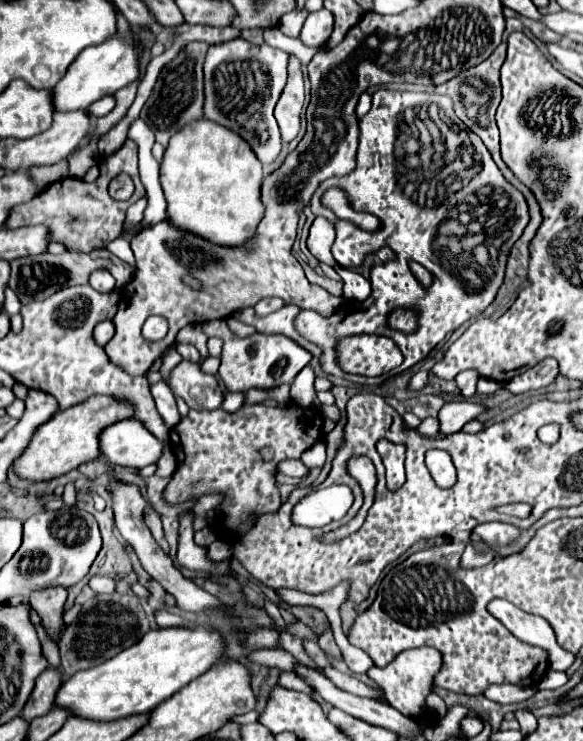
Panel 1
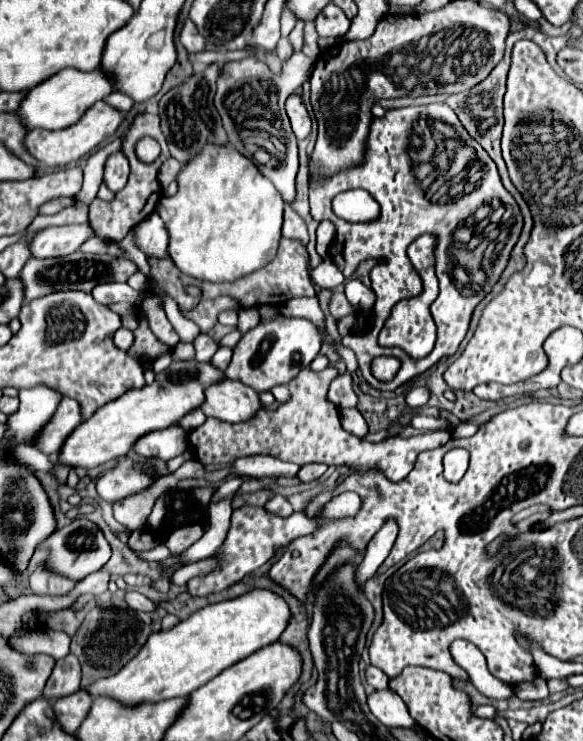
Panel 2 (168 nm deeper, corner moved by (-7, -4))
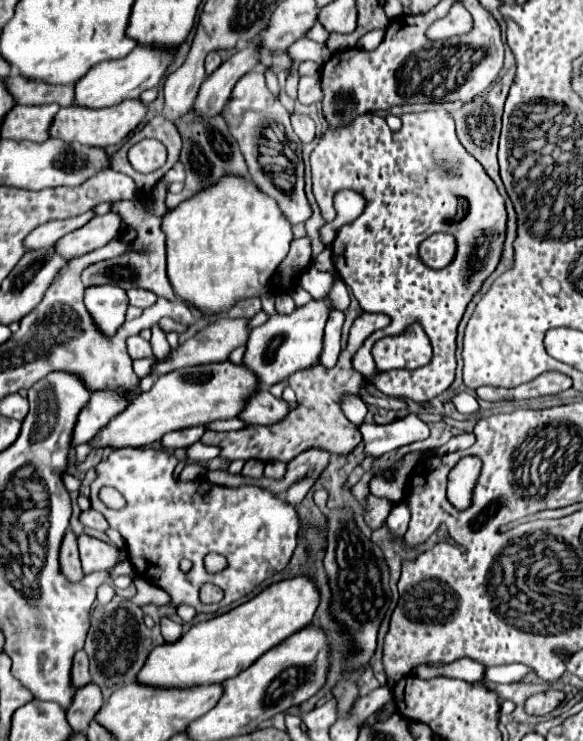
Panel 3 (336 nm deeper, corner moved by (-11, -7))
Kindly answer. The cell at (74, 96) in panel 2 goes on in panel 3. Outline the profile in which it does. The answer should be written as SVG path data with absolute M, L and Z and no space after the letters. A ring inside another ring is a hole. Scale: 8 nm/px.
M136 47L126 57L116 61L104 61L94 65L80 81L74 85L74 105L78 107L90 107L90 109L102 109L118 105L126 99L138 99L142 91L148 87L156 87L162 79L168 63L172 61L174 51L160 51L150 47Z

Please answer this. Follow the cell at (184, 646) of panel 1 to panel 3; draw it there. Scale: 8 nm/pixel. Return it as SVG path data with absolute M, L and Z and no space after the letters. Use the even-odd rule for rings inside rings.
M294 577L274 583L254 599L230 609L228 613L194 623L178 641L154 647L142 671L136 675L136 683L160 689L222 683L248 669L268 649L304 629L312 621L316 607L318 589L312 579Z

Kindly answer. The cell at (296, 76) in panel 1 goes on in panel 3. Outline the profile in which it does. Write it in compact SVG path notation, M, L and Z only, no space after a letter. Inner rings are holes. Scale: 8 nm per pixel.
M292 113L292 127L296 131L296 135L300 137L302 143L310 143L314 139L316 133L316 125L308 115L300 115L300 113Z

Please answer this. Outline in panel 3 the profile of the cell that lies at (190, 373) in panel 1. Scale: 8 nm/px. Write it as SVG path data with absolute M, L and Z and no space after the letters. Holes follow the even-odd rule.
M260 387L256 393L252 393L250 399L246 399L244 409L238 413L238 419L246 425L272 425L288 413L288 403L284 399L278 399L268 393L268 389Z

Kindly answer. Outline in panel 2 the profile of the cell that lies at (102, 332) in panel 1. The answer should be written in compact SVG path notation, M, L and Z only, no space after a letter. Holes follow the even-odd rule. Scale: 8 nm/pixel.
M120 328L116 334L114 334L114 344L122 350L128 350L134 342L134 334L128 330L128 328Z

